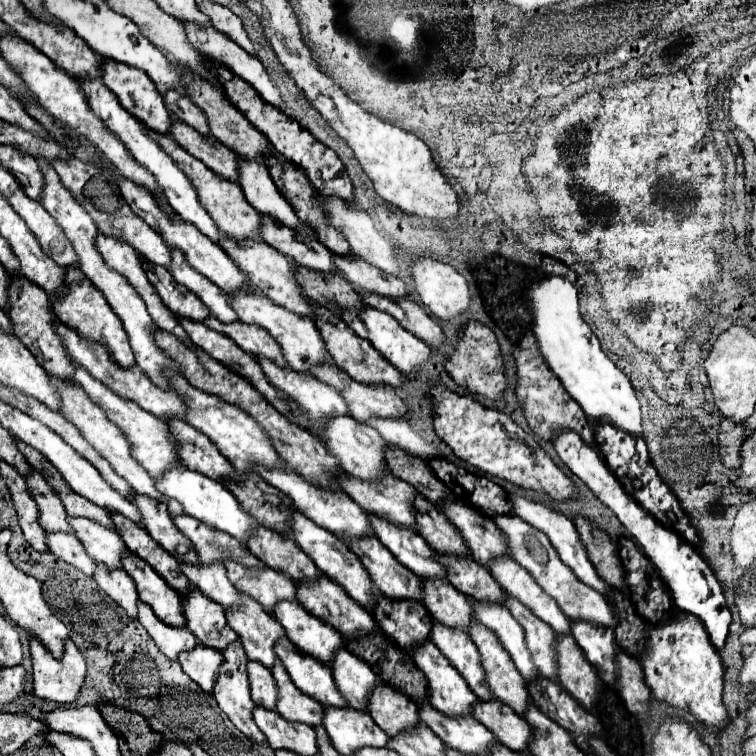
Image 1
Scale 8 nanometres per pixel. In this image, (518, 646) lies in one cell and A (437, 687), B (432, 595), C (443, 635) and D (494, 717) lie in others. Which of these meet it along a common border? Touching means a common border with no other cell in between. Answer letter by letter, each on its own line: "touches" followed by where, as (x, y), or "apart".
A: apart
B: touches (471, 610)
C: apart
D: apart

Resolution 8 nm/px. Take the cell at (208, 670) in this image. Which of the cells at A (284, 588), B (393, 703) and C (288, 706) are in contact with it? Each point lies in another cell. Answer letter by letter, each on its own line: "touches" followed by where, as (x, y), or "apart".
A: apart
B: apart
C: apart

